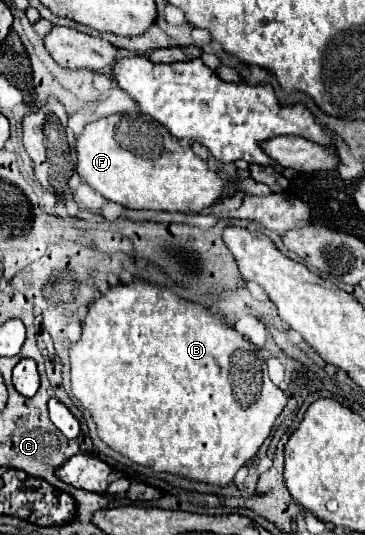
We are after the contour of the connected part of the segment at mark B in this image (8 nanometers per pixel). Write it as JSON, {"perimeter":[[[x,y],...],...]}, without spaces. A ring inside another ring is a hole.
{"perimeter":[[[134,280],[130,284],[118,284],[108,288],[108,292],[94,300],[94,304],[88,310],[88,316],[82,324],[82,338],[80,342],[70,346],[70,364],[72,364],[72,392],[78,398],[78,402],[92,414],[92,420],[98,428],[98,438],[110,446],[112,450],[128,456],[132,462],[140,466],[148,466],[156,472],[168,472],[168,474],[178,474],[194,482],[204,482],[204,484],[214,484],[214,486],[228,486],[236,472],[246,466],[264,440],[270,436],[272,426],[280,412],[286,406],[286,396],[284,392],[274,386],[268,378],[266,362],[256,356],[256,346],[244,340],[236,330],[228,328],[222,318],[216,318],[208,308],[180,300],[172,290],[168,288],[158,288],[154,284]]]}

